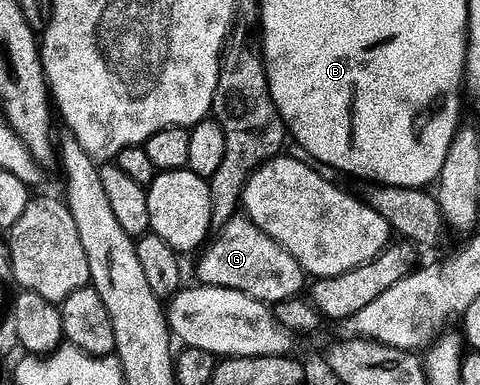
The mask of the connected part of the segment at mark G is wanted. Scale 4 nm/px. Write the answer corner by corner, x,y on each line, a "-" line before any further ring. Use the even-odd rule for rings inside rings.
240,215
232,219
216,236
216,241
205,248
198,263
197,279
203,286
216,286
244,292
265,304
275,305
284,300
297,298
303,291
306,276
298,265
297,259
280,243
274,241
264,231
254,226
247,216

